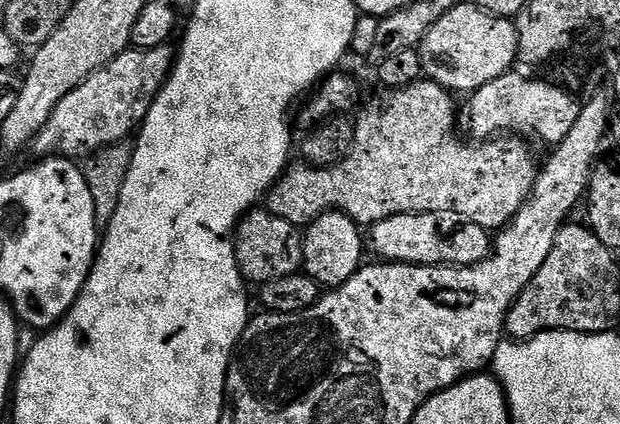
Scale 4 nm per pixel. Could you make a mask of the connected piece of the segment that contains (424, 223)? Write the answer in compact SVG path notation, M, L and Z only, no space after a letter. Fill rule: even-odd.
M412 212L411 214L399 214L386 220L380 220L378 224L372 225L373 244L371 240L371 252L373 248L374 257L380 258L385 262L396 262L398 264L424 264L426 266L468 266L470 264L482 264L489 255L491 255L491 232L490 229L479 226L471 222L471 218L463 218L463 214L454 212Z

